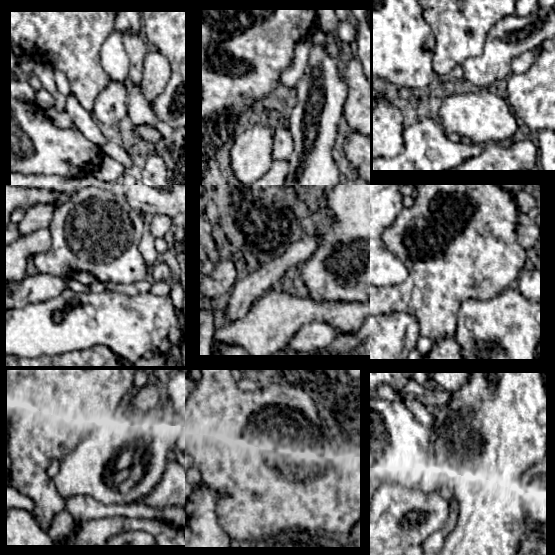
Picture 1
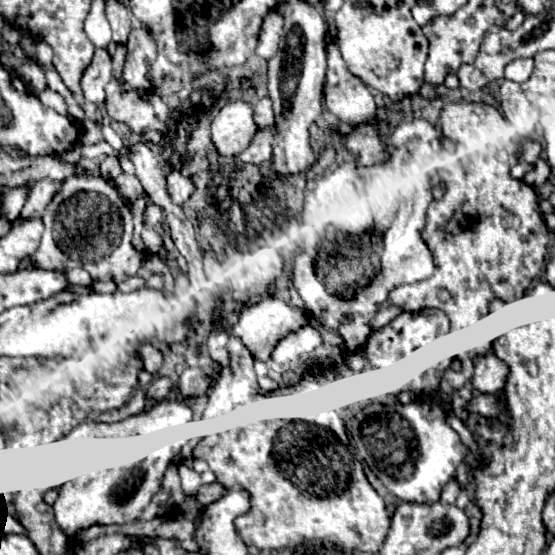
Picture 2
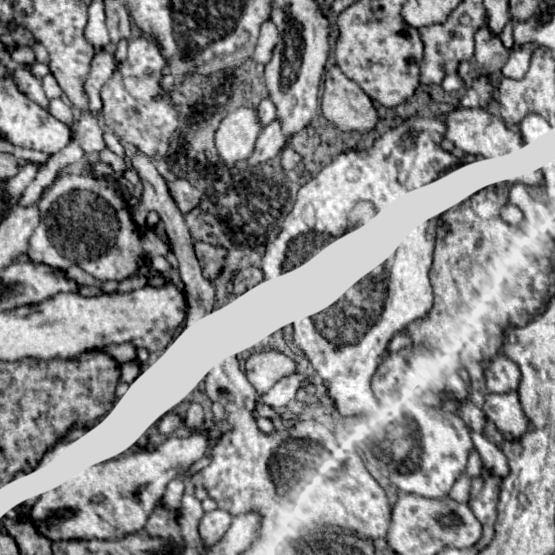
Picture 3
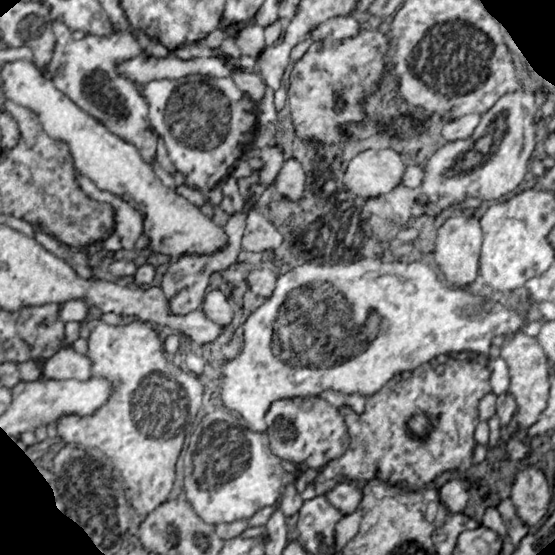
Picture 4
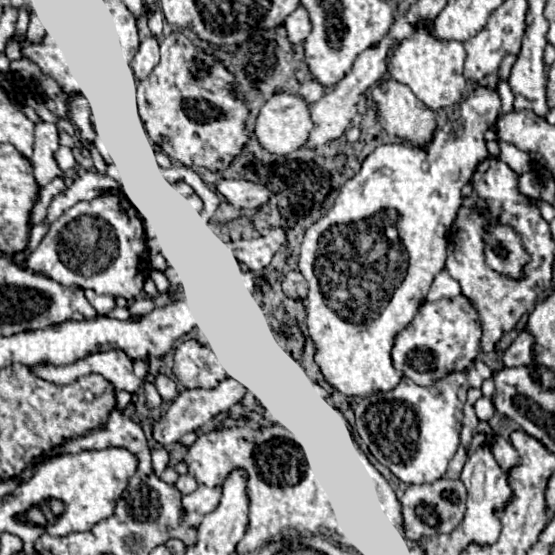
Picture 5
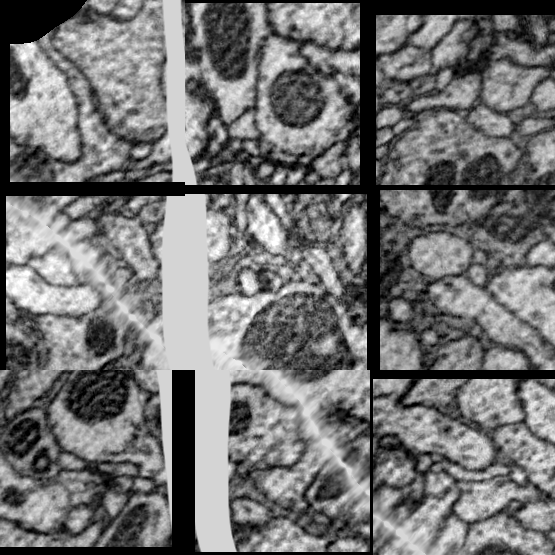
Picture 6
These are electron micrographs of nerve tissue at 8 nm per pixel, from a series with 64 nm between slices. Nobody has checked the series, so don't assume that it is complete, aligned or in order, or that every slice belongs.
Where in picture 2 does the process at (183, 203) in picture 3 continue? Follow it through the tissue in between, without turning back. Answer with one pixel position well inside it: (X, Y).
(181, 188)

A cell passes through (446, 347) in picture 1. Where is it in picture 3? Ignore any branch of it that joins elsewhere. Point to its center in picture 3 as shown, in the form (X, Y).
(502, 376)

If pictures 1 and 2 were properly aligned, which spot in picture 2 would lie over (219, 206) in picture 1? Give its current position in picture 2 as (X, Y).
(197, 207)

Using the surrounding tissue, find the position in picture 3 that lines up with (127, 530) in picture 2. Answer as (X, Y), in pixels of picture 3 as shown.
(117, 545)

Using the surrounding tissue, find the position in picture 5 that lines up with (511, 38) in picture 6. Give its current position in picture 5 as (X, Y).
(20, 51)

